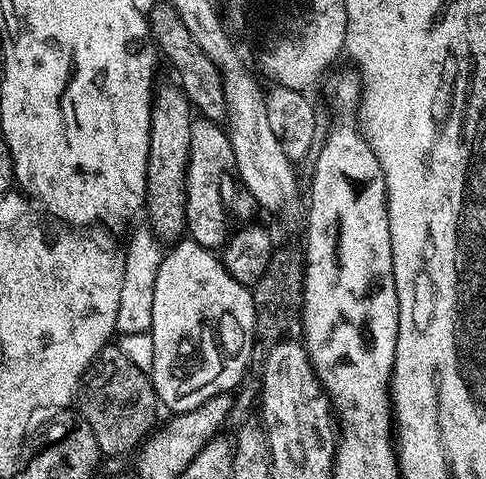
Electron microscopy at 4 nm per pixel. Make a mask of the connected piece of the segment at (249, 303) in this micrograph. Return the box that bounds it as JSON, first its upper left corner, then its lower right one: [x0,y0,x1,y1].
[150,237,254,413]

